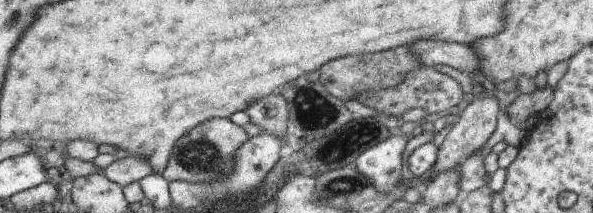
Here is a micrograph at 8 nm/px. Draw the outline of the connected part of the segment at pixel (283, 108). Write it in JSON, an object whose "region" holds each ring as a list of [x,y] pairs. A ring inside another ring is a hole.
{"region":[[[277,91],[250,102],[244,109],[249,122],[254,123],[263,133],[272,134],[279,139],[288,127],[288,108],[285,97]]]}

